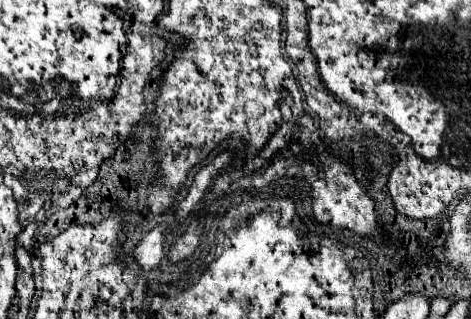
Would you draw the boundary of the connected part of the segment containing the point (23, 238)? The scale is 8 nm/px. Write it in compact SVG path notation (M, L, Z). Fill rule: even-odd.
M27 225L27 227L23 227L23 231L17 235L17 243L19 245L23 245L25 247L25 251L27 253L31 253L33 255L33 251L35 251L35 231L37 231L37 225Z

